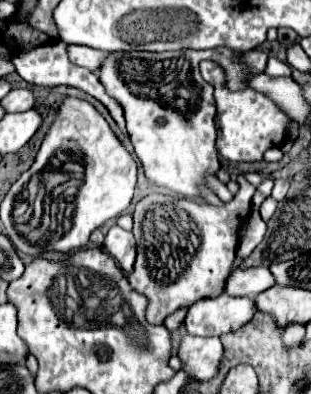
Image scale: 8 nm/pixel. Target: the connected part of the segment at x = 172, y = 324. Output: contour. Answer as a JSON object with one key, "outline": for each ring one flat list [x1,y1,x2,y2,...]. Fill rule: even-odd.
{"outline":[[182,308,182,310,178,310,178,312,174,312,174,314,170,314,170,316,164,320,164,326,166,326,170,332,178,330,178,328,182,326,182,322,184,322,184,314,186,314,186,310,184,310,184,308]]}

